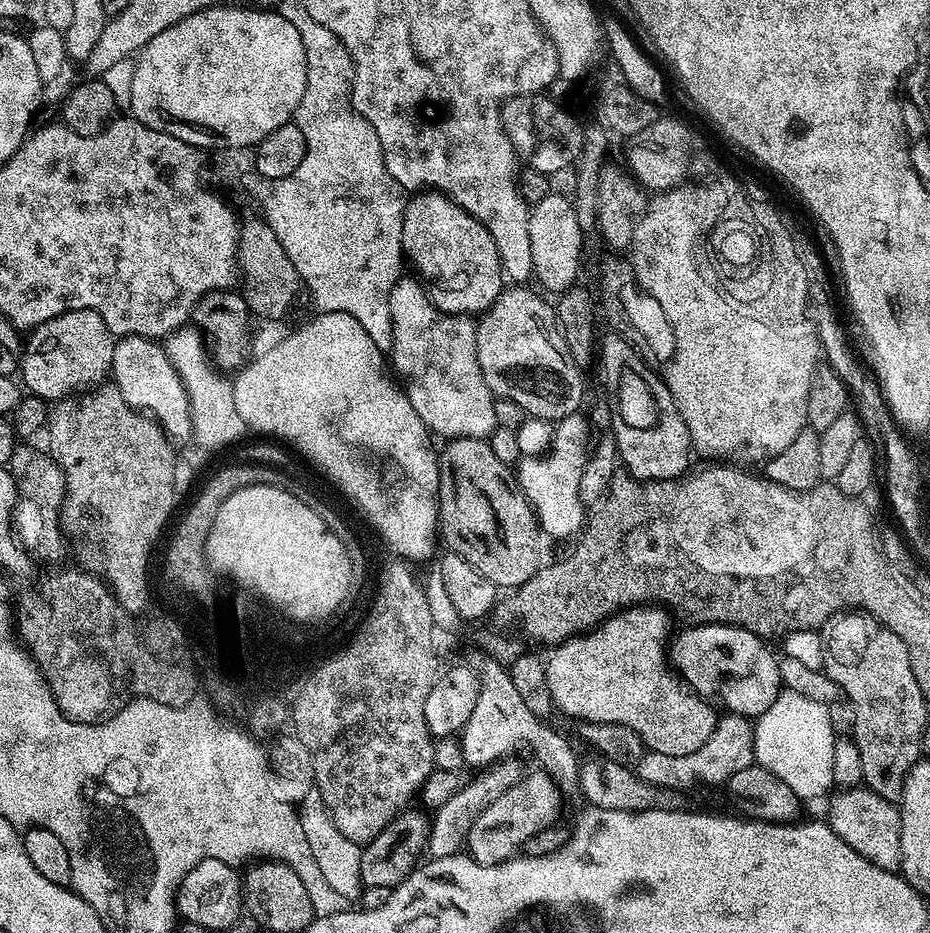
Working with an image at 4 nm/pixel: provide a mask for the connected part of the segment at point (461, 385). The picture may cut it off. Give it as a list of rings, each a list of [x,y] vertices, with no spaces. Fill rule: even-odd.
[[[401,278],[388,296],[388,309],[392,314],[390,356],[400,367],[399,379],[404,392],[414,410],[418,410],[418,418],[422,418],[429,432],[437,437],[444,436],[448,440],[491,437],[491,432],[498,428],[496,400],[478,366],[477,321],[468,314],[440,309],[428,297],[425,285],[416,280]]]

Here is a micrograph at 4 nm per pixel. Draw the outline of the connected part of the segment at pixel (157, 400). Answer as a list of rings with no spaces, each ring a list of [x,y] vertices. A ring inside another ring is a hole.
[[[151,339],[148,348],[144,348],[144,344],[128,348],[128,356],[132,356],[136,364],[111,364],[110,367],[111,375],[115,376],[114,383],[126,398],[126,402],[138,410],[149,410],[166,429],[169,437],[191,437],[192,415],[188,405],[188,395],[163,347],[155,339]],[[144,356],[152,356],[152,360],[144,364]]]

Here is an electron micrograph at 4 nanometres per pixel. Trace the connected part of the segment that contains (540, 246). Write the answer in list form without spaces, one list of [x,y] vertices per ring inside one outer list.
[[[564,196],[542,197],[537,204],[531,205],[528,214],[528,229],[530,230],[530,258],[535,283],[540,283],[539,287],[545,293],[563,294],[567,292],[577,283],[576,275],[580,272],[580,255],[584,252],[584,238],[586,238],[586,231],[579,225],[579,214],[576,212],[575,203],[569,197],[567,200]]]

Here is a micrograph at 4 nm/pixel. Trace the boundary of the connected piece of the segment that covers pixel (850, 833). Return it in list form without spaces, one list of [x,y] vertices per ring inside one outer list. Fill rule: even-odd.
[[[868,786],[841,787],[831,793],[828,802],[826,823],[835,836],[842,838],[846,846],[862,854],[862,858],[866,858],[874,866],[887,872],[900,872],[902,834],[900,833],[900,810],[897,805],[891,804]]]

